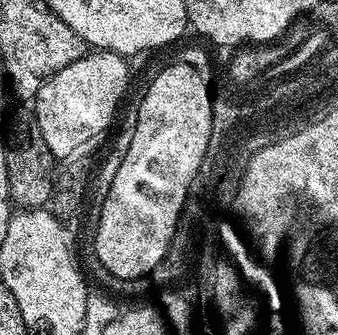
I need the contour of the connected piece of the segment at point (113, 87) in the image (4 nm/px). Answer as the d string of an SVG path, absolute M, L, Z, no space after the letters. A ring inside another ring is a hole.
M88 50L70 62L70 66L58 70L58 74L51 76L42 90L38 90L34 101L34 117L46 145L56 158L75 153L72 146L78 146L76 134L80 134L82 120L84 130L88 128L86 120L100 120L100 126L107 126L108 129L113 127L116 107L128 88L128 64L129 61L117 52Z

